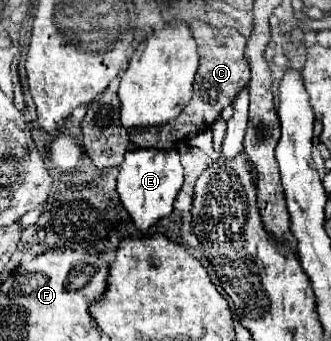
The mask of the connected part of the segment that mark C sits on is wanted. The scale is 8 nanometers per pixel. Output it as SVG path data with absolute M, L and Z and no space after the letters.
M193 22L191 32L199 46L199 70L193 84L193 98L183 108L183 114L175 122L155 126L155 130L127 130L135 146L143 148L173 148L173 142L185 140L187 136L209 130L209 126L221 116L223 108L231 106L243 86L249 82L249 64L245 60L245 36L235 28L213 28L203 22Z

